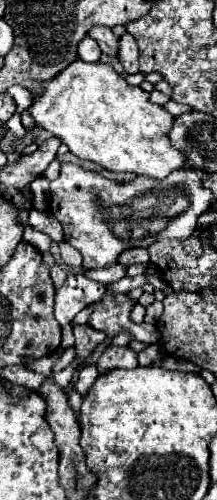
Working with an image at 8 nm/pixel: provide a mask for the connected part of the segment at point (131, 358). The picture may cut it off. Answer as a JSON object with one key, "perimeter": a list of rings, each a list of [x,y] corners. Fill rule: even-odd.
{"perimeter":[[[121,346],[121,348],[105,348],[105,352],[101,354],[101,358],[97,360],[97,370],[99,374],[105,374],[107,370],[117,370],[117,368],[123,368],[123,370],[131,370],[131,368],[137,368],[137,354],[127,348],[127,346]]]}

